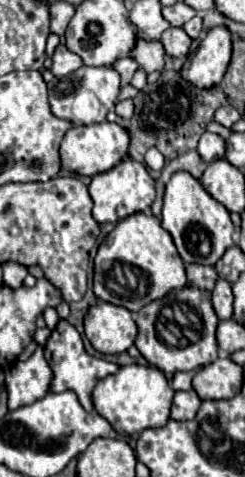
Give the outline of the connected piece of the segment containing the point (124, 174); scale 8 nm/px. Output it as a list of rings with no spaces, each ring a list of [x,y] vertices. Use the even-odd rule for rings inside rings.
[[[124,157],[120,165],[112,167],[110,171],[104,171],[100,175],[92,177],[90,183],[90,197],[94,201],[92,215],[98,223],[118,223],[120,219],[150,209],[156,191],[154,191],[154,179],[150,177],[144,163],[138,163],[130,157]]]

